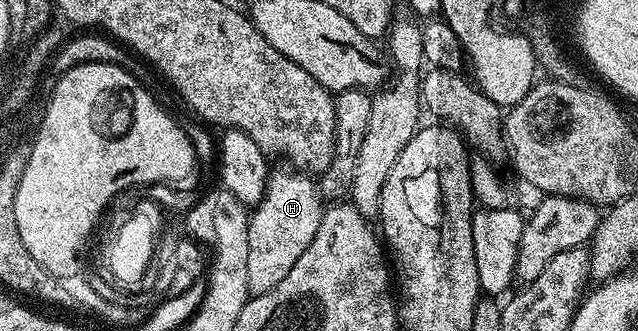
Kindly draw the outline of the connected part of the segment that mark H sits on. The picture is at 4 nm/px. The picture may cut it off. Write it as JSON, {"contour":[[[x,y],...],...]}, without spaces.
{"contour":[[[274,170],[267,176],[265,195],[250,213],[248,229],[248,289],[251,296],[264,294],[288,275],[296,260],[316,235],[324,203],[317,184],[297,171]]]}

